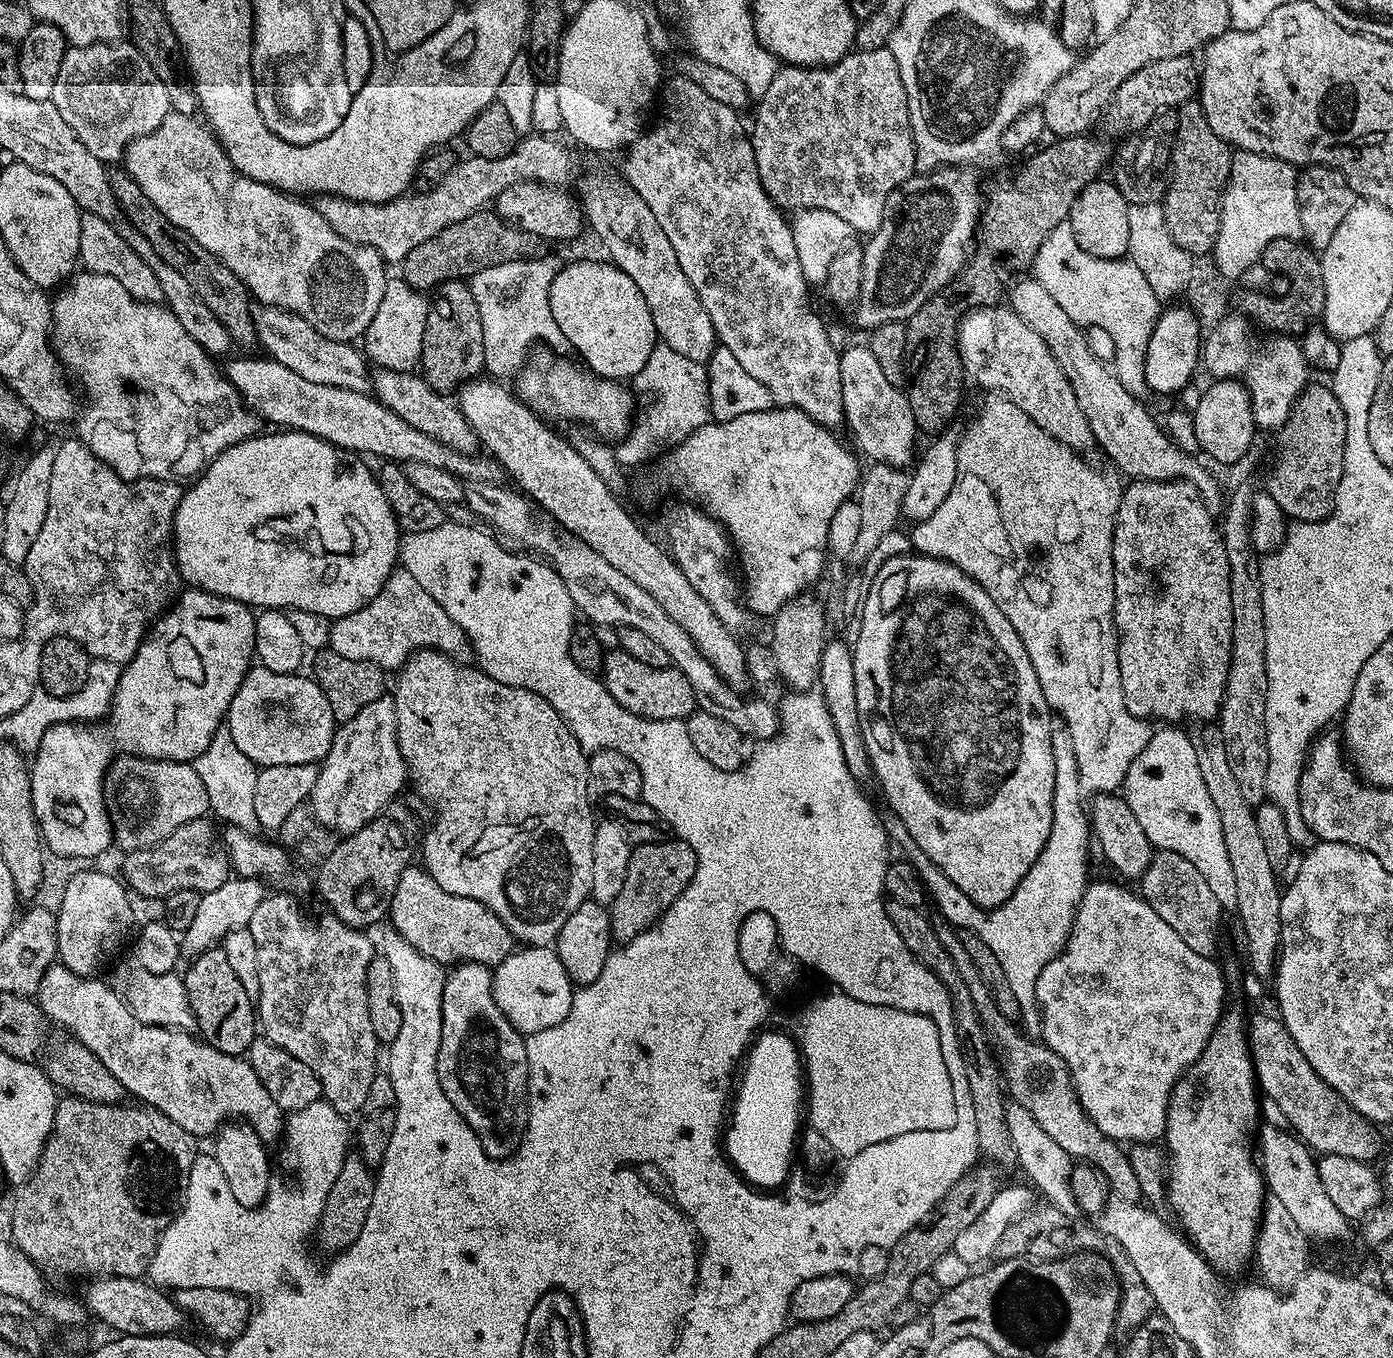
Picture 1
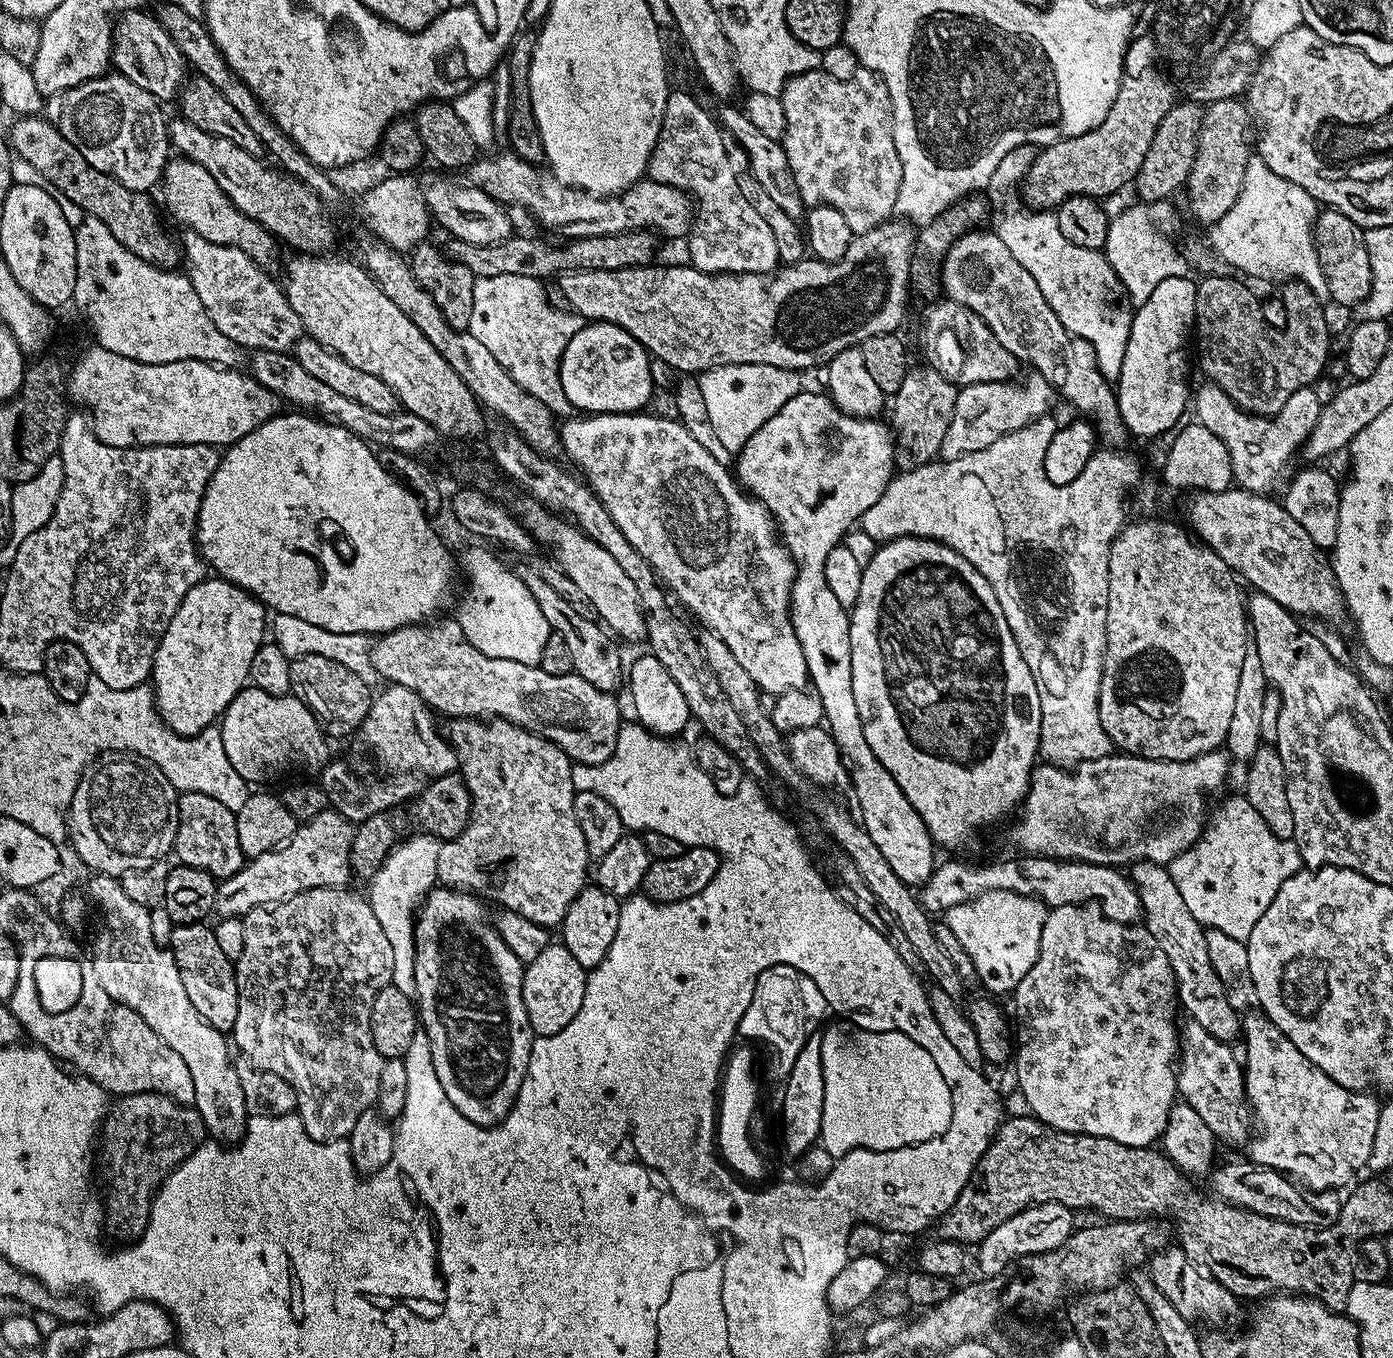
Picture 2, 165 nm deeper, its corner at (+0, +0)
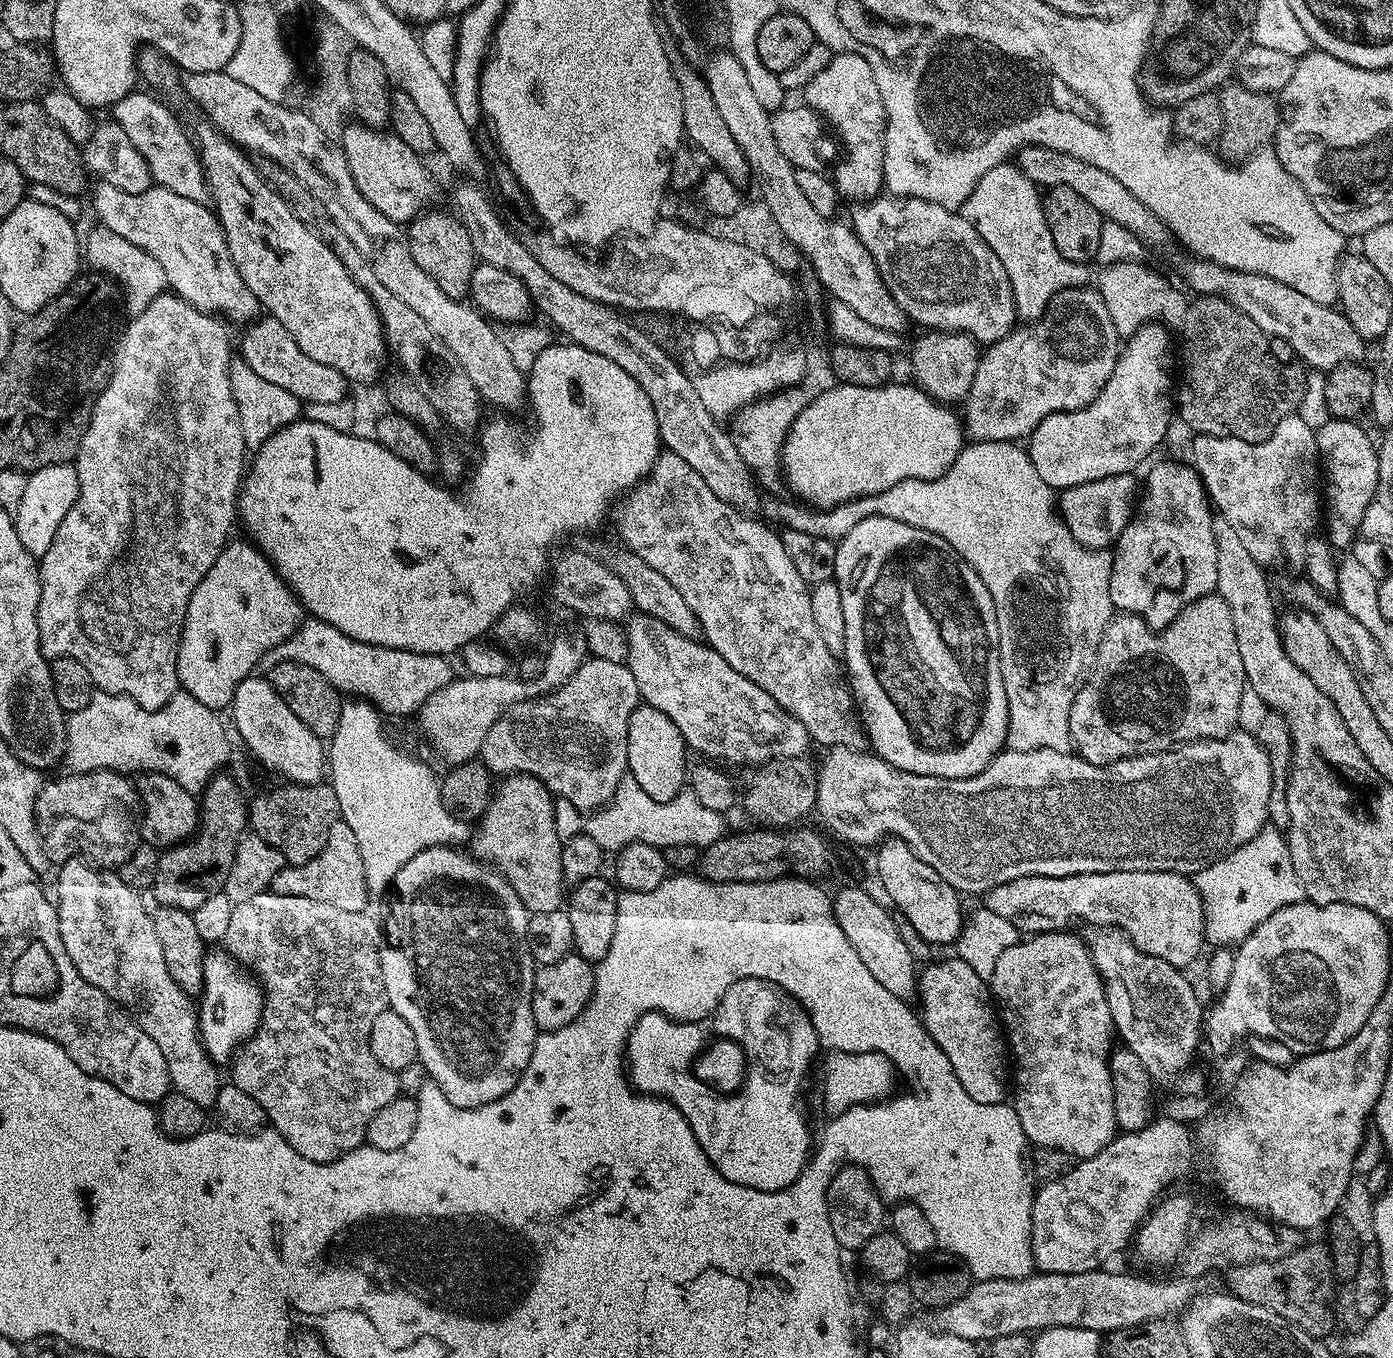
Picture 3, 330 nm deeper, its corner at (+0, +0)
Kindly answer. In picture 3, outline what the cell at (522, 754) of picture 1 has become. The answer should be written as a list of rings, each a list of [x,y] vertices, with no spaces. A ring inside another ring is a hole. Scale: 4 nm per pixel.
[[[508,774],[499,781],[498,787],[493,791],[488,808],[480,817],[470,836],[470,852],[477,860],[491,864],[496,871],[502,873],[514,886],[514,894],[522,898],[529,913],[549,912],[561,907],[566,900],[566,885],[562,874],[562,858],[560,849],[562,837],[556,829],[556,800],[547,786],[534,776],[523,774]]]

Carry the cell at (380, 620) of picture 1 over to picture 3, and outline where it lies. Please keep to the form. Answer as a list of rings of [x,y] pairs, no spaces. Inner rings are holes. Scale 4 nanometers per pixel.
[[[595,658],[585,659],[584,665],[561,688],[555,688],[553,692],[546,692],[543,696],[536,696],[533,700],[516,704],[513,708],[508,709],[507,713],[501,716],[498,722],[494,722],[494,726],[490,726],[490,734],[486,734],[486,742],[482,742],[479,759],[488,767],[489,772],[493,774],[534,776],[547,786],[553,797],[569,800],[583,813],[591,813],[593,810],[605,807],[611,801],[618,790],[618,786],[628,772],[628,727],[630,726],[630,714],[634,714],[634,710],[641,702],[638,682],[634,678],[632,671],[628,669],[627,663],[615,664],[614,662],[597,660]]]

